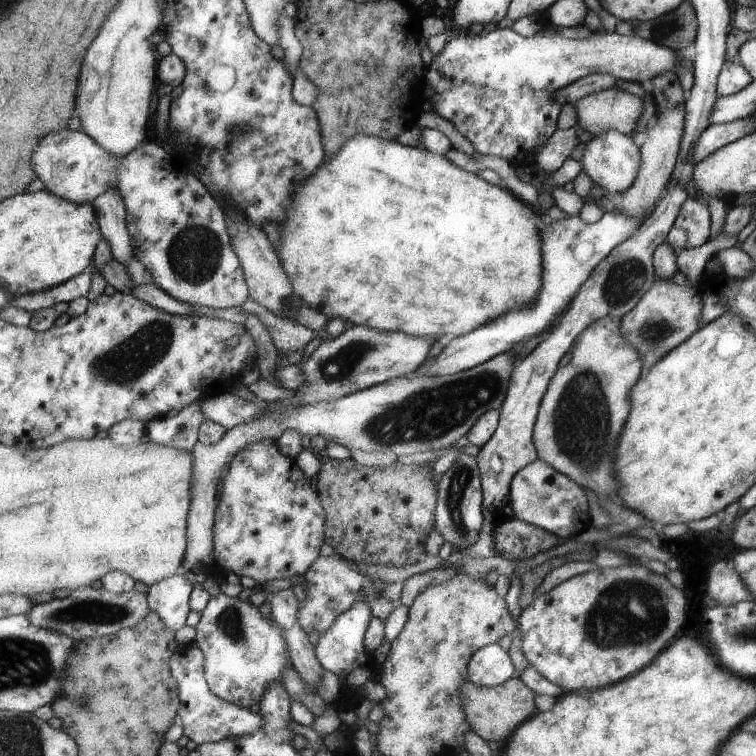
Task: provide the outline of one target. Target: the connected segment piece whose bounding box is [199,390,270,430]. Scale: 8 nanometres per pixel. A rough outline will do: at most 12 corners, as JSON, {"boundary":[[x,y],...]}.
{"boundary":[[228,393],[202,398],[205,420],[227,430],[263,414],[254,401]]}

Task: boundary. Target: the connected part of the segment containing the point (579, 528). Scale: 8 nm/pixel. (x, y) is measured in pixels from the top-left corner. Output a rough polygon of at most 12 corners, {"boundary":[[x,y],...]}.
{"boundary":[[539,458],[511,484],[515,516],[560,538],[591,524],[585,490]]}

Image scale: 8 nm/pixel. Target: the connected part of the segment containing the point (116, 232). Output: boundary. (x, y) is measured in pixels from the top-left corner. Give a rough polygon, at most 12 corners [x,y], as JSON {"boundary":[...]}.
{"boundary":[[111,188],[91,202],[114,259],[135,256],[124,201]]}

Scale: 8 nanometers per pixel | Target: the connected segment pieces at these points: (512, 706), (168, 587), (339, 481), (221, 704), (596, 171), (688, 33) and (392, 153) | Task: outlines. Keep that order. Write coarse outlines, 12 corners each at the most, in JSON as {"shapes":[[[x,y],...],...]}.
{"shapes":[[[520,678],[497,687],[466,680],[459,695],[471,730],[506,742],[536,710]],[[176,574],[146,594],[174,632],[186,625],[193,586]],[[321,465],[327,539],[354,563],[424,559],[426,466]],[[196,644],[170,660],[178,720],[197,745],[252,734],[260,713],[216,696]],[[612,129],[596,135],[580,162],[609,193],[633,186],[641,148]],[[691,2],[649,21],[631,21],[633,34],[682,50],[695,44]],[[355,135],[280,257],[330,320],[440,340],[535,304],[538,228]]]}

